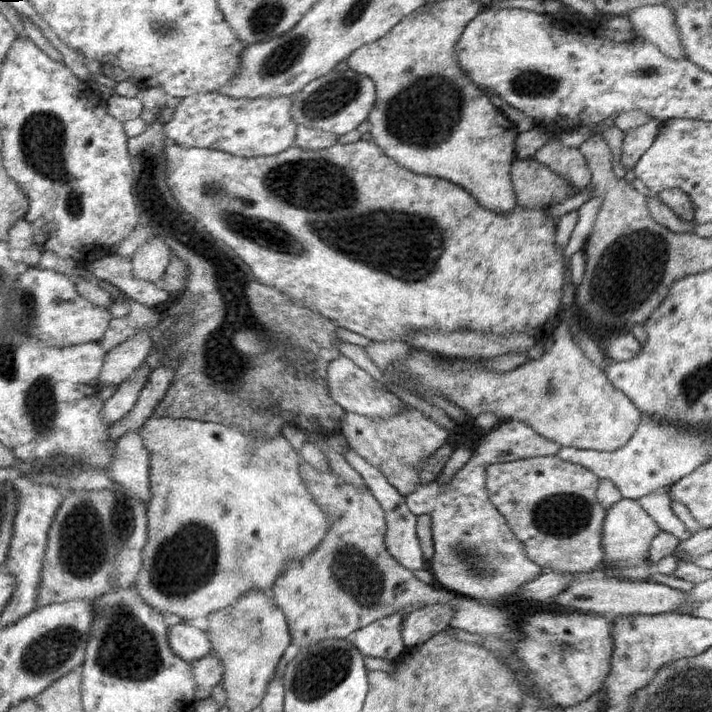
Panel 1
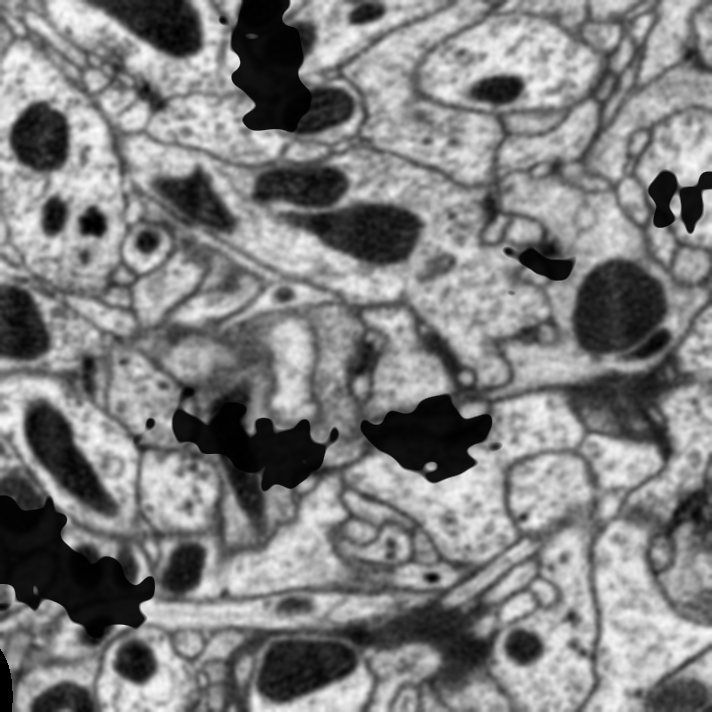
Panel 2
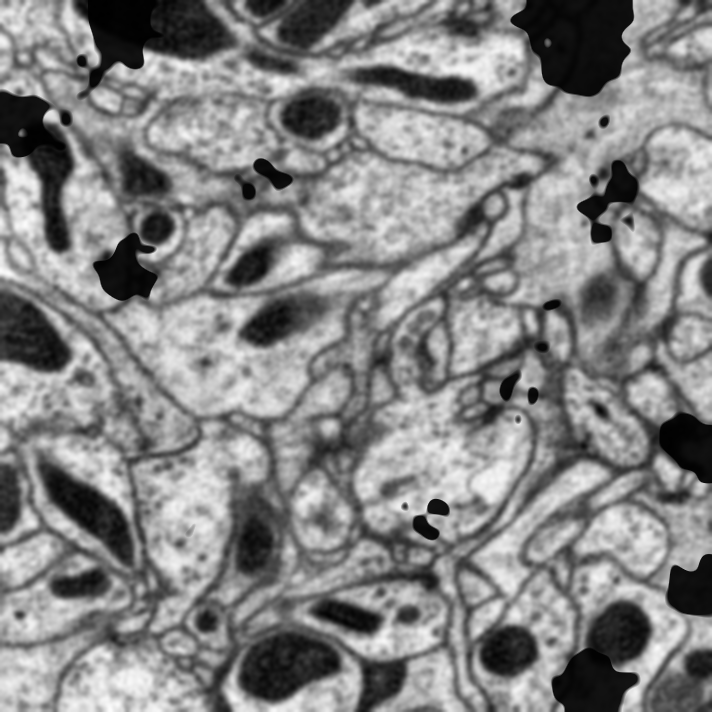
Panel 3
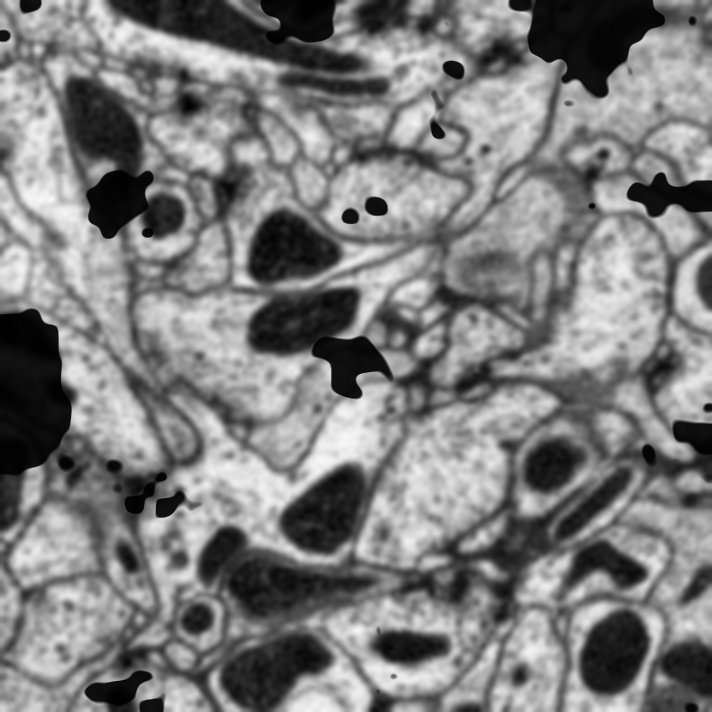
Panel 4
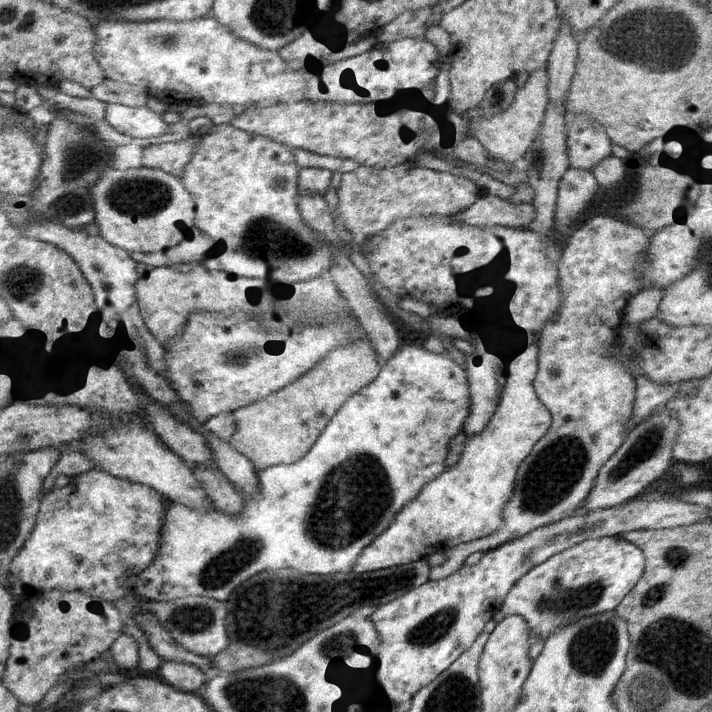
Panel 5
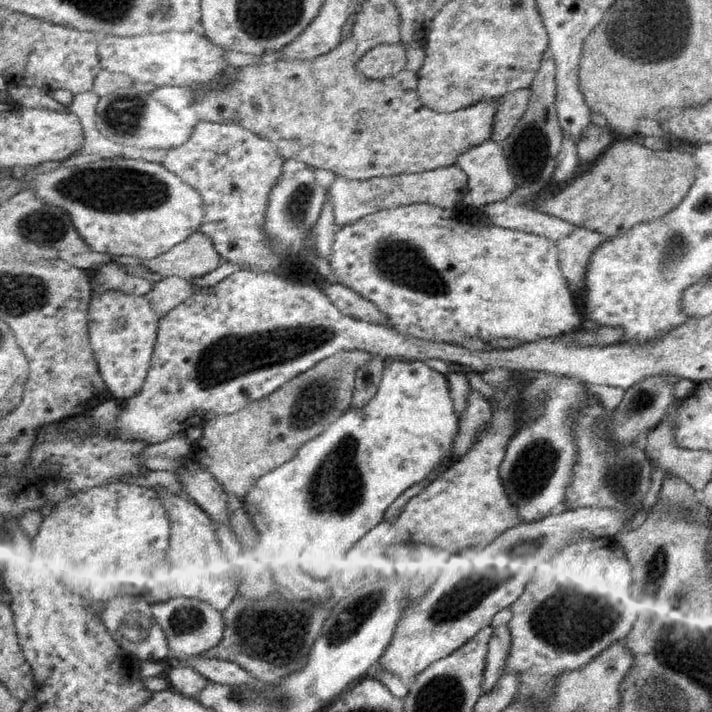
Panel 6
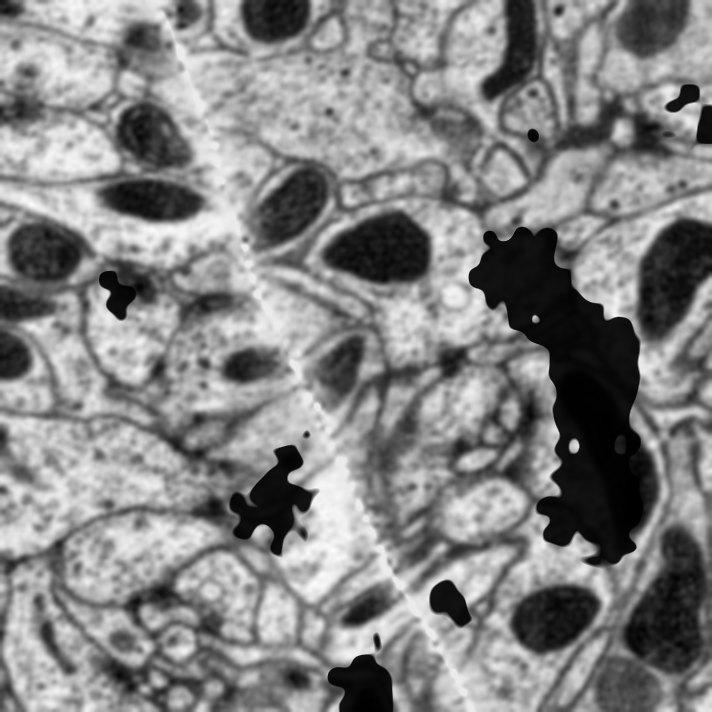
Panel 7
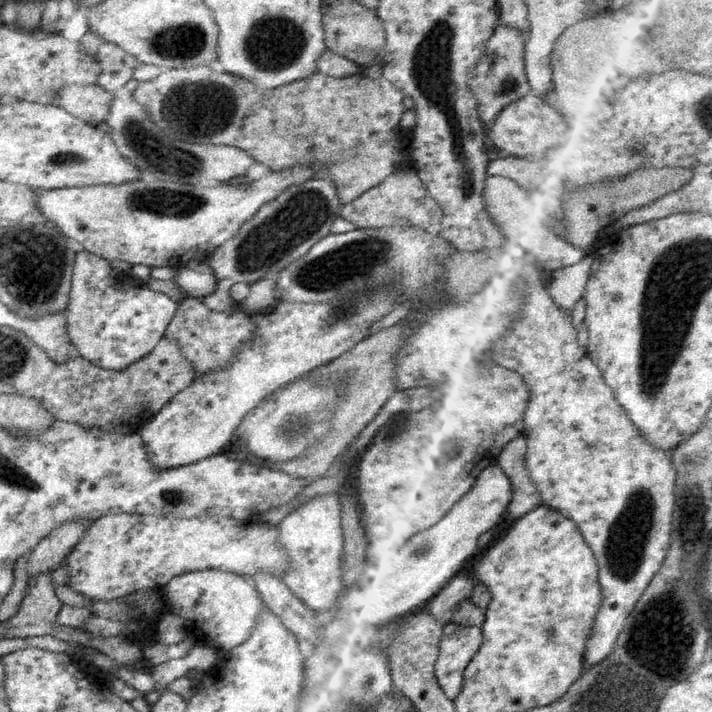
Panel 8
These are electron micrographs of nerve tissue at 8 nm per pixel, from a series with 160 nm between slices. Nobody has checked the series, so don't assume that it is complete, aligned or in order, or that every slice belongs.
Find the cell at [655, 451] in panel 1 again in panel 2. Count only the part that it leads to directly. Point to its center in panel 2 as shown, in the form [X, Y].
[619, 462]

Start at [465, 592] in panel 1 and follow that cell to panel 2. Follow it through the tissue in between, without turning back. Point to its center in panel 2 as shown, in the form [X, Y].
[451, 488]

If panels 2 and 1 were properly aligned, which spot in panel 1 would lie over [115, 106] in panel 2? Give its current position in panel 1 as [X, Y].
[114, 115]

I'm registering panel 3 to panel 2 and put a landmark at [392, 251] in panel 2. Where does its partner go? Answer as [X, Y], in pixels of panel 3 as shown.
[389, 257]

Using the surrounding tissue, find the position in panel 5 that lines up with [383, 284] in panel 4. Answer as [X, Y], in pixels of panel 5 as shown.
[382, 278]

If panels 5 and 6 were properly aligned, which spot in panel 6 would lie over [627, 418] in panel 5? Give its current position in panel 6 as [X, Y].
[602, 410]

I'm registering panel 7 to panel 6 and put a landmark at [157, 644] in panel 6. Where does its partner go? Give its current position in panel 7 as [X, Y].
[150, 653]

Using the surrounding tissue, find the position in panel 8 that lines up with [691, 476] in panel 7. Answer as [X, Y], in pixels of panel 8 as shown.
[699, 479]

